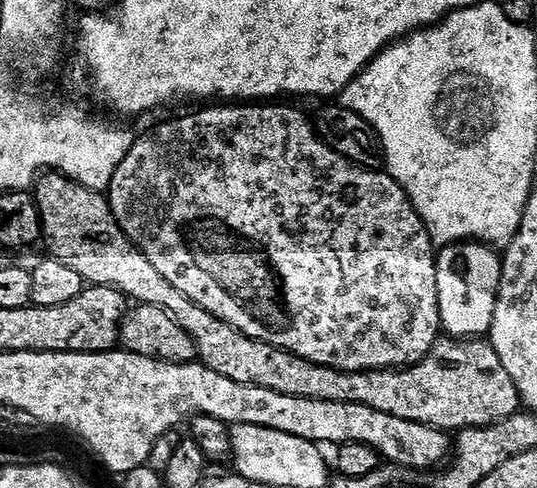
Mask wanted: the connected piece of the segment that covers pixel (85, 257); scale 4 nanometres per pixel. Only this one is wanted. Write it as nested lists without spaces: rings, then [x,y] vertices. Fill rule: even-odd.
[[[47,172],[35,183],[33,193],[37,208],[41,212],[43,225],[41,242],[42,245],[47,245],[46,253],[50,257],[61,260],[61,264],[69,264],[73,272],[83,277],[84,283],[120,290],[132,303],[156,306],[169,312],[173,320],[177,320],[177,324],[181,324],[181,328],[185,328],[185,332],[193,336],[198,361],[204,366],[213,368],[213,372],[221,372],[221,376],[229,376],[229,380],[237,380],[237,384],[253,384],[257,388],[269,388],[285,396],[297,396],[309,400],[365,404],[365,408],[377,408],[377,412],[389,412],[389,416],[401,416],[401,420],[413,420],[417,424],[432,426],[444,432],[493,426],[509,416],[520,413],[521,403],[517,384],[513,384],[513,376],[505,372],[505,364],[501,364],[501,356],[497,356],[490,341],[440,340],[421,362],[406,368],[366,370],[364,374],[346,374],[340,370],[317,366],[237,332],[237,328],[217,320],[217,316],[193,304],[193,300],[189,300],[185,292],[177,292],[177,288],[173,288],[173,284],[169,284],[169,280],[165,280],[165,276],[161,276],[161,272],[157,272],[157,268],[153,268],[148,258],[127,239],[113,216],[110,201],[100,191],[85,188],[74,182],[72,178],[66,178],[64,174]]]

